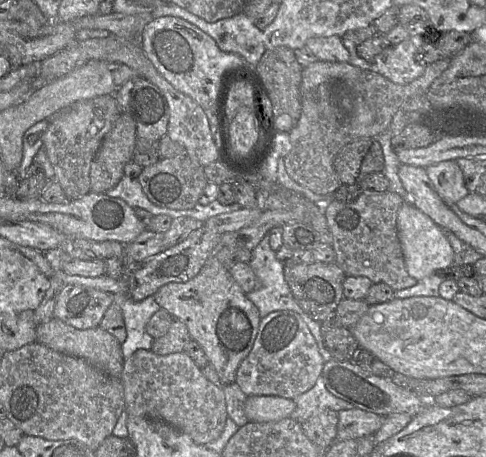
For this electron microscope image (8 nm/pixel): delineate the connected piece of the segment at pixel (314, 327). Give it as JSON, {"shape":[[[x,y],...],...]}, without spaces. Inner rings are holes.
{"shape":[[[269,232],[260,241],[257,247],[252,251],[252,258],[249,265],[254,271],[259,280],[259,288],[247,293],[247,297],[258,308],[261,318],[275,311],[289,310],[297,313],[302,320],[306,323],[309,331],[313,335],[319,353],[323,358],[323,362],[328,362],[333,359],[332,355],[325,347],[323,337],[321,335],[321,324],[312,320],[306,312],[296,303],[292,292],[284,277],[284,265],[276,258],[276,252],[271,249],[269,241]]]}

